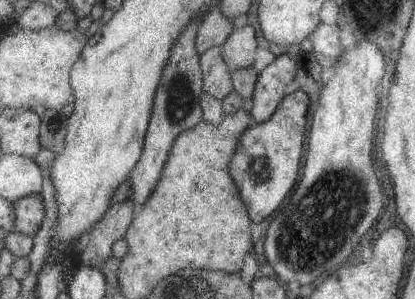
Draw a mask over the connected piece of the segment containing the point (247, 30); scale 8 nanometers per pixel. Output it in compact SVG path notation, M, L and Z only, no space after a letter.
M249 25L233 29L229 37L219 45L219 55L229 71L237 71L249 67L253 63L253 55L257 51L255 31Z

